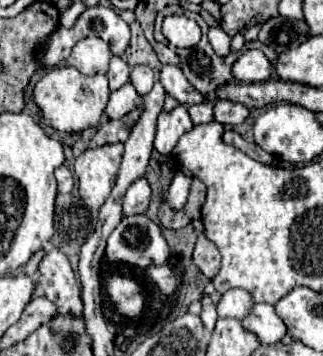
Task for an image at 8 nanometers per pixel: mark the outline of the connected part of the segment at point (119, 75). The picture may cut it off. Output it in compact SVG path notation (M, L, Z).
M113 56L111 58L111 64L109 64L109 72L107 72L109 90L115 92L123 84L127 84L129 82L129 74L131 74L131 68L127 66L127 62L123 58L119 58L119 56Z

